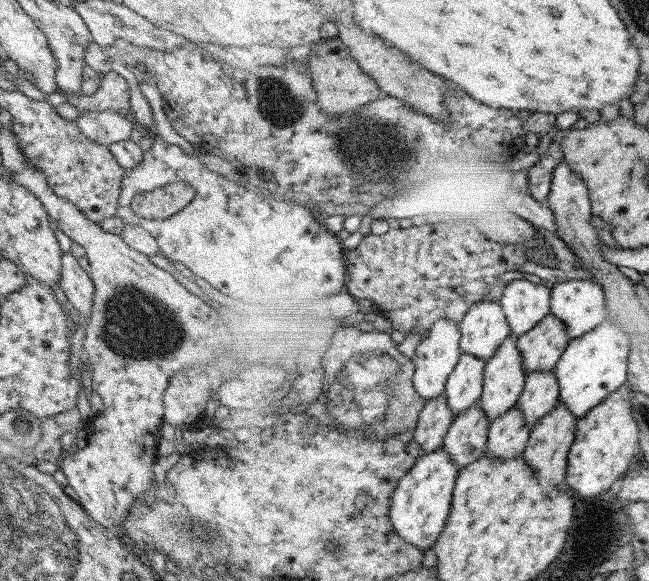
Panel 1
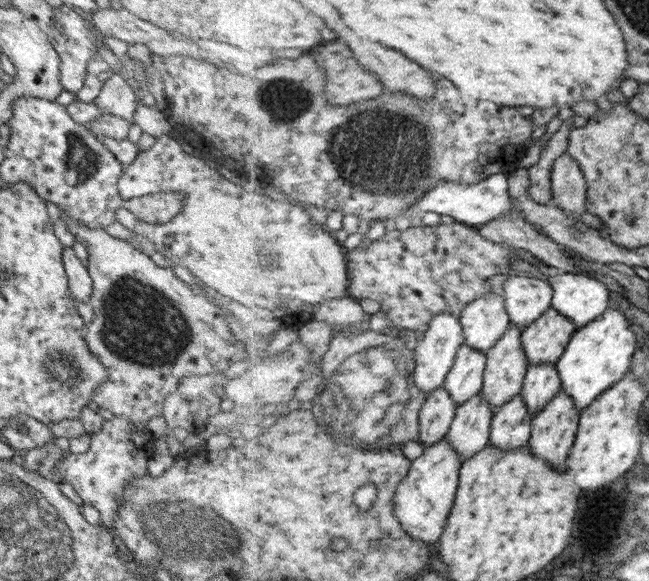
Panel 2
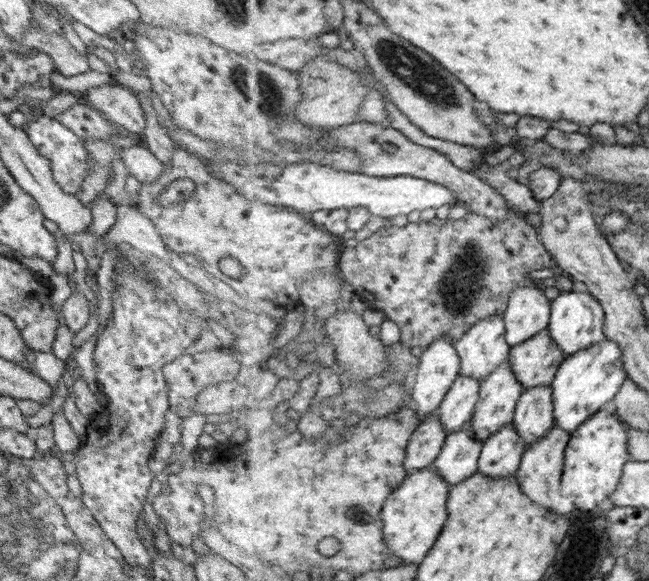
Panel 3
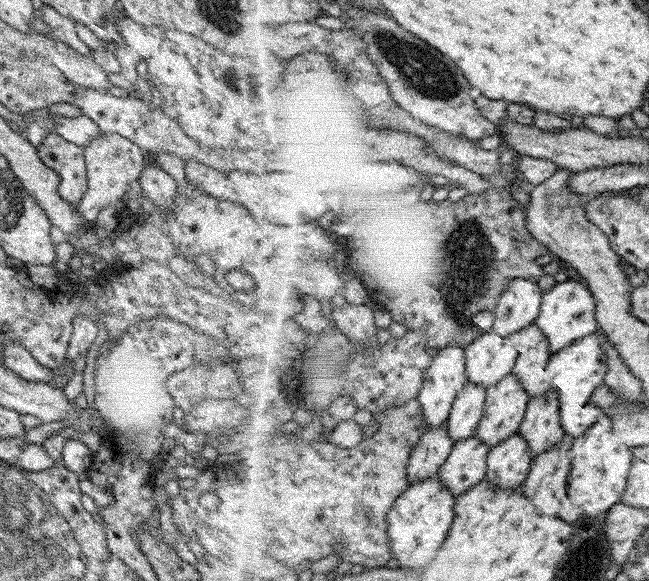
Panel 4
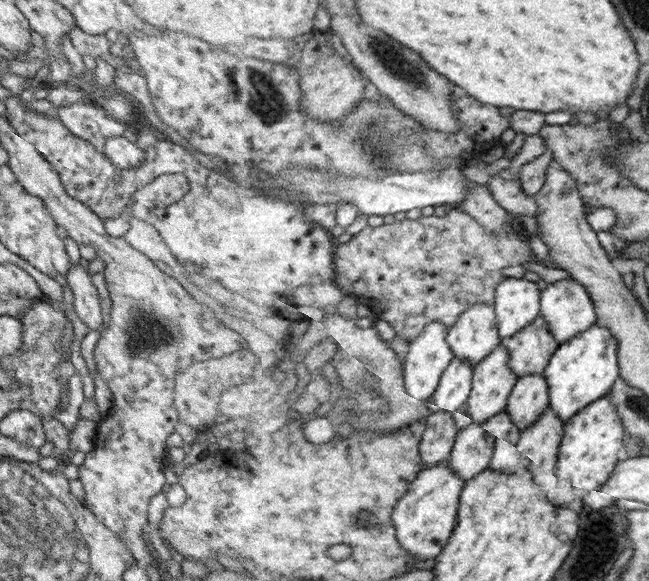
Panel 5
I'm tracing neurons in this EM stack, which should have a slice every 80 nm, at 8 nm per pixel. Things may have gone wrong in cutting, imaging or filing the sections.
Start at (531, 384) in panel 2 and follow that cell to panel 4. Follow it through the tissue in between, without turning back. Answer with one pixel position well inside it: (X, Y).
(543, 426)

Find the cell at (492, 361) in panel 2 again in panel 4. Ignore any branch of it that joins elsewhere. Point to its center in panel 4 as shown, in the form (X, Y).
(508, 400)

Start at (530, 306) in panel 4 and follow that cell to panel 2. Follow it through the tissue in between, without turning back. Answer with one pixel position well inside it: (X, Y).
(527, 298)

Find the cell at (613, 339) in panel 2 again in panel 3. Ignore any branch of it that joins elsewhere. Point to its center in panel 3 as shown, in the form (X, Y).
(587, 380)

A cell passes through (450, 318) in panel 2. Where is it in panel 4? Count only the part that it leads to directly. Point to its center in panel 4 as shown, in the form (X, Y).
(448, 376)

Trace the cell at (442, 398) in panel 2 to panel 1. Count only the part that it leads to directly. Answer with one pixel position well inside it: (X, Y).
(438, 417)

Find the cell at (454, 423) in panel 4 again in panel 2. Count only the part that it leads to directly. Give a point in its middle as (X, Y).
(466, 379)

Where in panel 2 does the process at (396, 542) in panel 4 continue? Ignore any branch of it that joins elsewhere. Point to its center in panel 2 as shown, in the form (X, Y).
(425, 502)

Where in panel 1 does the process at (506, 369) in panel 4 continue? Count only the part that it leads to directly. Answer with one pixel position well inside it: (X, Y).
(486, 329)

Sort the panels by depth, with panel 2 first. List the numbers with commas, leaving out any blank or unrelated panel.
2, 1, 5, 3, 4

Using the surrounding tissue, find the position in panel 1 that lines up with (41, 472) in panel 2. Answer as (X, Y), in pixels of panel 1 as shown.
(41, 472)

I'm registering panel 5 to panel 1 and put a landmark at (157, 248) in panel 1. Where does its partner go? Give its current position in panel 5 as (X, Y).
(166, 253)

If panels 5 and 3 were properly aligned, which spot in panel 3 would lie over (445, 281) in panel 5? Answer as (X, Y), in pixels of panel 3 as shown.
(454, 286)

